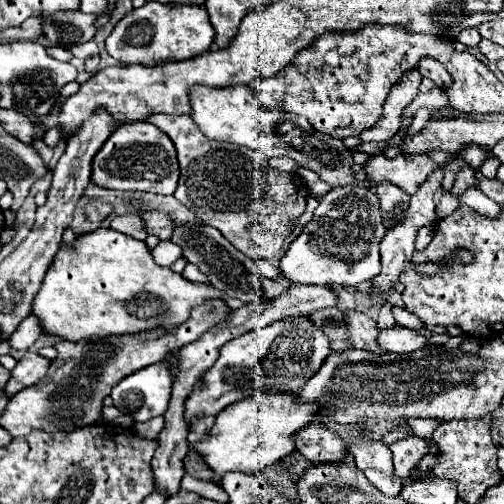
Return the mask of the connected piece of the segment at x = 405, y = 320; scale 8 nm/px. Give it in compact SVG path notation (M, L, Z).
M393 307L393 317L399 325L403 327L411 327L411 329L425 329L423 323L419 323L419 319L415 319L405 307Z

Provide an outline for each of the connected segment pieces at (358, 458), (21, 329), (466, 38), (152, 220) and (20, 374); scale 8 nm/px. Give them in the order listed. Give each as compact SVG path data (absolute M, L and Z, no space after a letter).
M361 431L355 439L351 439L349 453L355 457L355 465L365 473L371 485L385 495L399 495L401 479L393 473L391 451L385 441L371 439L369 433Z
M29 315L19 327L17 327L17 331L11 335L11 345L15 347L15 349L19 349L19 351L25 351L25 349L29 349L33 343L35 343L35 339L41 335L41 327L39 327L39 319L35 319L35 315Z
M467 27L467 29L459 31L455 39L457 39L457 41L461 41L461 43L465 43L467 47L475 47L475 45L481 41L481 35L479 35L477 27Z
M145 211L143 219L145 219L147 233L157 235L161 241L167 241L171 237L173 223L169 221L169 217L163 211Z
M27 351L15 365L15 369L11 371L11 379L5 387L5 395L7 397L13 397L15 393L19 393L21 389L29 387L29 385L35 385L37 381L41 381L45 375L47 375L47 369L49 369L49 359L41 357L39 353L33 353L33 351Z

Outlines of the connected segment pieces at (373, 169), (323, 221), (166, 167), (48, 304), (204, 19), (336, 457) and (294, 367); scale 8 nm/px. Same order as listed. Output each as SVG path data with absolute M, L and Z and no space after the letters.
M377 153L365 165L361 165L361 169L365 171L371 187L377 187L379 183L387 181L413 195L427 179L427 175L437 169L437 163L433 163L427 155L401 153L389 159L383 153Z
M351 185L333 187L319 199L313 219L303 227L301 235L289 245L281 259L283 275L293 283L305 285L359 285L379 275L379 243L387 235L379 211L379 197L373 189Z
M131 123L117 127L93 159L91 181L109 189L139 189L163 195L173 195L177 189L179 165L173 141L151 123Z
M101 227L77 237L75 249L61 245L33 301L33 313L41 319L41 327L47 333L81 341L159 327L169 331L185 323L191 309L209 299L225 301L225 295L217 287L211 287L211 283L191 283L171 267L157 265L145 241L111 227Z
M145 3L141 9L127 13L107 37L107 51L125 65L161 65L167 61L183 61L197 57L213 47L213 25L205 7L197 5L161 5Z
M311 423L301 429L295 435L295 445L297 451L313 465L339 463L343 461L343 455L347 455L345 441L321 423Z
M309 315L281 319L269 327L245 333L221 347L219 359L205 373L207 387L187 397L185 423L189 425L191 419L217 415L223 409L223 403L217 403L217 399L227 393L231 393L231 403L261 391L285 389L299 393L329 355L331 347L327 347L327 335L323 335L317 327L311 327Z

